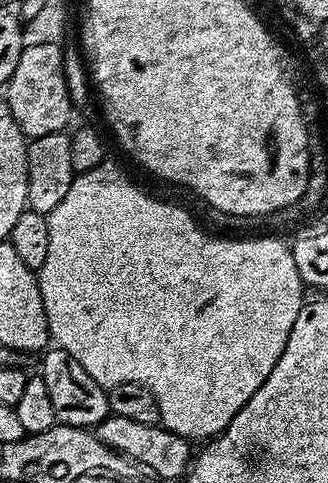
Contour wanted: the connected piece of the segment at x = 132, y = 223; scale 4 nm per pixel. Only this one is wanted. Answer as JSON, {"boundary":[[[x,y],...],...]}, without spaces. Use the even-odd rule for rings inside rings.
{"boundary":[[[112,160],[99,163],[91,168],[91,172],[76,175],[71,188],[67,188],[65,202],[47,217],[47,236],[51,240],[47,243],[47,260],[39,271],[39,281],[52,345],[75,356],[75,360],[79,360],[79,364],[83,364],[84,370],[91,375],[91,380],[101,386],[108,388],[134,382],[143,384],[143,388],[151,388],[151,396],[159,400],[161,425],[166,430],[190,440],[209,440],[220,436],[231,420],[235,420],[235,412],[239,412],[239,408],[247,404],[249,396],[265,383],[267,376],[271,376],[271,368],[275,368],[283,348],[287,348],[291,328],[297,326],[297,317],[303,305],[303,283],[299,268],[295,268],[290,243],[280,242],[277,238],[212,238],[197,227],[196,220],[183,207],[160,202],[133,186],[132,180]]]}

